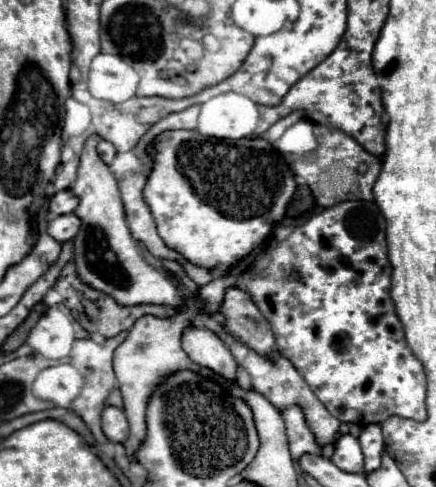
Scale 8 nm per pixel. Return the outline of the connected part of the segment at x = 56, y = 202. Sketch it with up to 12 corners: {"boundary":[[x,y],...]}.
{"boundary":[[58,192],[48,202],[52,216],[72,214],[78,198],[70,192]]}

